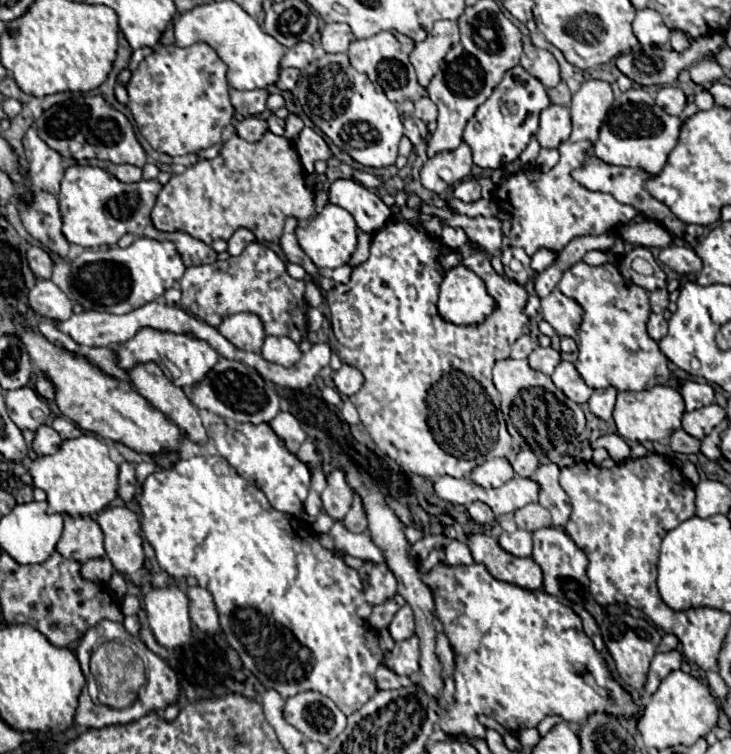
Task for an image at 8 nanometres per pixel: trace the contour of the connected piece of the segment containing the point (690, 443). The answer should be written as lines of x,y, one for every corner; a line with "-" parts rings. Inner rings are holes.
676,430
672,436
670,436
670,446
674,452
678,454
696,454
700,452
700,440
698,438
692,438
686,430

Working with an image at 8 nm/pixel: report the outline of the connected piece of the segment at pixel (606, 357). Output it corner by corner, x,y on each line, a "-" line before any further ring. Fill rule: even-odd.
576,262
562,274
558,288
584,308
576,370
590,388
614,386
616,390
642,392
670,380
668,358
646,332
650,318
648,292
626,282
614,262
602,266

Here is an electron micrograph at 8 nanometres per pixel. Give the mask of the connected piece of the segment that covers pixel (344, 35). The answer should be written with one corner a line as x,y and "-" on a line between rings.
342,22
326,24
320,32
320,42
326,52
346,52
352,40
354,40
354,36
352,36
350,26
342,24

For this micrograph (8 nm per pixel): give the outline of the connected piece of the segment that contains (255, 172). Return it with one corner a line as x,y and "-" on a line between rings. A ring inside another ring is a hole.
268,130
260,142
246,142
238,134
232,134
214,160
198,160
184,174
172,174
170,182
158,194
152,210
152,222
162,232
186,232
206,244
212,244
214,240
228,240
238,228
248,228
254,232
258,242
276,244
280,230
284,230
284,218
294,216
300,222
310,222
314,214
316,192
306,182
306,170
296,150
286,136
278,136

